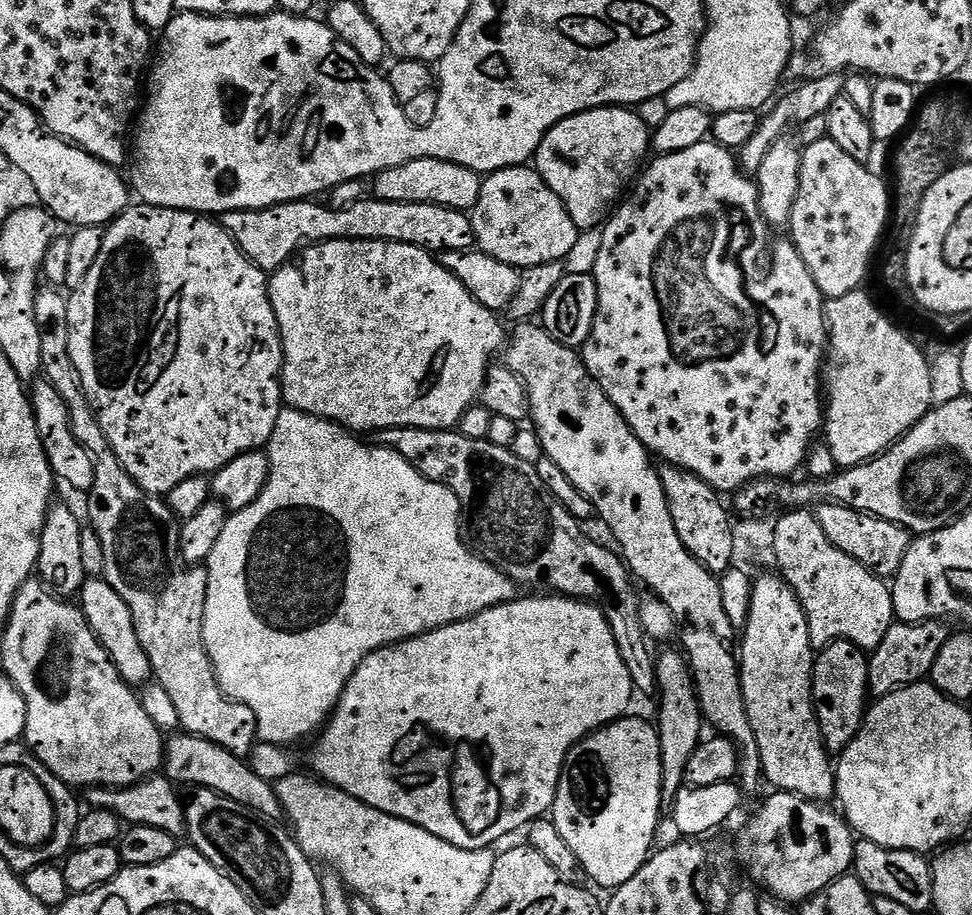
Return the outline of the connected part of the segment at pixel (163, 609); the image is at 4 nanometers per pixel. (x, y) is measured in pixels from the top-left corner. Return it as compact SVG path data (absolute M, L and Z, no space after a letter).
M40 286L36 289L36 301L34 302L34 318L38 322L40 332L42 334L42 372L46 377L47 383L53 384L60 392L60 397L66 402L68 407L68 417L72 423L74 430L74 438L78 438L78 442L92 456L94 462L94 486L91 492L87 493L88 500L88 520L92 523L92 528L96 531L96 540L100 543L100 556L104 559L104 572L102 578L110 586L114 586L114 590L118 590L118 598L122 598L122 602L126 602L126 606L130 608L130 618L134 618L134 630L138 634L138 642L142 642L142 650L146 650L146 654L150 658L150 666L155 683L166 686L166 694L170 694L170 699L174 702L174 707L180 719L179 727L185 733L193 736L201 736L210 742L214 742L218 746L222 746L226 750L230 750L238 757L244 758L251 753L254 745L257 743L256 735L256 719L254 718L254 710L250 710L245 704L237 704L225 696L220 688L220 683L216 681L216 671L212 668L212 663L208 657L208 651L204 648L204 611L206 610L206 590L208 589L208 570L204 566L189 566L185 564L180 556L180 529L176 515L168 509L167 503L161 497L152 496L146 490L142 490L134 482L134 478L125 468L120 465L120 459L114 454L114 450L110 446L110 442L104 436L102 426L96 420L96 414L92 410L92 405L88 403L88 397L85 396L83 388L80 387L80 381L76 375L76 371L72 369L72 359L70 358L70 326L68 325L68 296L65 295L59 287L56 286Z

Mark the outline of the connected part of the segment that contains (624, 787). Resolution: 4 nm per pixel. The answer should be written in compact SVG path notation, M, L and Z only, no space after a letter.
M621 718L612 724L591 732L570 750L560 772L556 797L552 803L550 819L560 840L572 851L580 868L600 888L621 888L648 861L656 840L656 827L660 824L662 809L662 758L660 733L655 723Z

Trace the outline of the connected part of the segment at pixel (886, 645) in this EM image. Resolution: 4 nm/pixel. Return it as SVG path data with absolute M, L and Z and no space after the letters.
M925 620L923 624L902 624L894 622L890 630L886 630L886 638L871 653L868 661L868 691L873 697L888 696L900 688L909 688L912 684L921 683L931 673L938 650L942 650L948 639L949 629L943 628L940 620Z

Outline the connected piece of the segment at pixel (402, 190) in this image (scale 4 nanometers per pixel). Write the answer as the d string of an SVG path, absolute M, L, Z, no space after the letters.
M422 158L406 162L402 166L387 168L375 177L375 199L386 202L410 202L411 204L441 204L459 212L475 208L482 183L481 173L466 166L458 166L441 160Z

